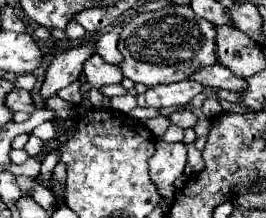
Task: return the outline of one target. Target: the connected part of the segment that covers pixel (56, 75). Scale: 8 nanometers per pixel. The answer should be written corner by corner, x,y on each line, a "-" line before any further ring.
88,44
88,46
78,46
78,48
72,48
68,52
62,52
58,54
50,68
48,68
48,74
46,74
46,80
42,84
42,98
50,98
54,96
60,88
64,86
70,86
72,82
76,82
82,74
82,68
84,68
84,62
96,54
96,46
94,44

